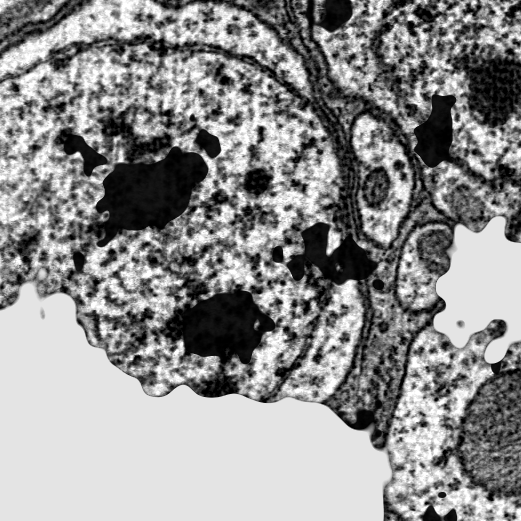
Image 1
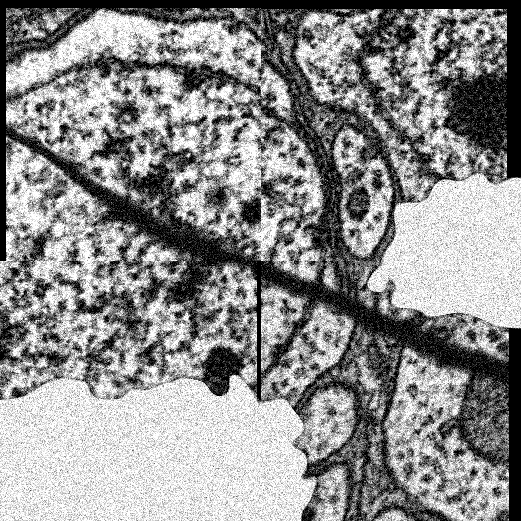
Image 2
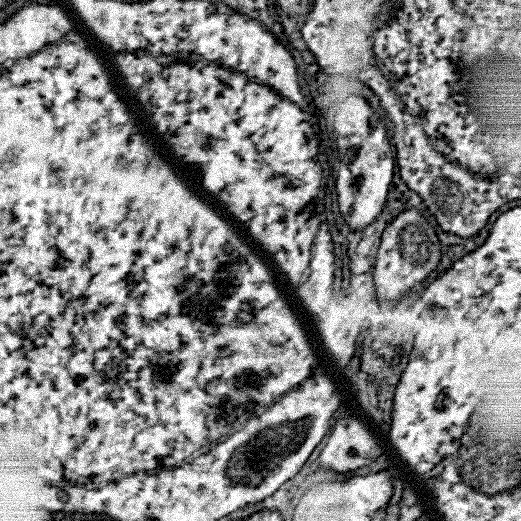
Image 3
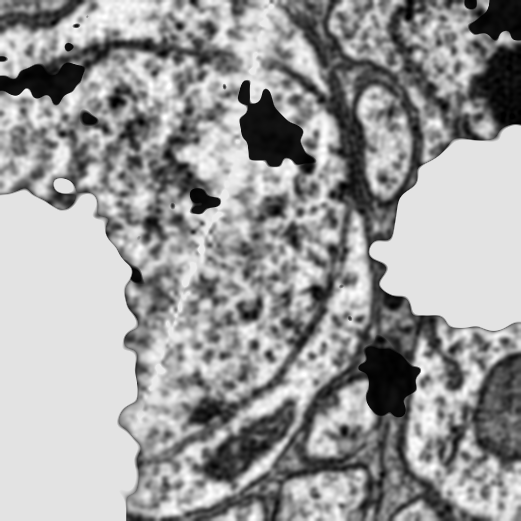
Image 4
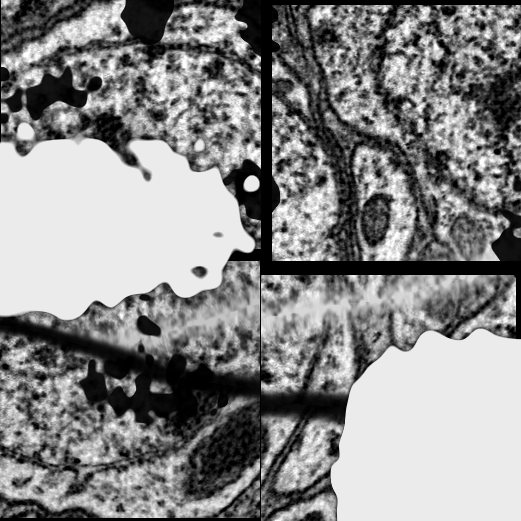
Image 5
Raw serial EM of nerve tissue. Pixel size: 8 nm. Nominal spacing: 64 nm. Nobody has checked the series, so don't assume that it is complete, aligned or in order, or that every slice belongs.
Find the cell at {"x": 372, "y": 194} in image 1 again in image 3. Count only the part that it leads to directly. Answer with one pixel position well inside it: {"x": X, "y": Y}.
{"x": 367, "y": 169}

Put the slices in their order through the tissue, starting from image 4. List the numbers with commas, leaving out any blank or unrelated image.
4, 3, 2, 1, 5

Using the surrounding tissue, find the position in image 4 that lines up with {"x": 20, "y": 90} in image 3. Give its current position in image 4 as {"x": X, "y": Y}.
{"x": 10, "y": 115}

